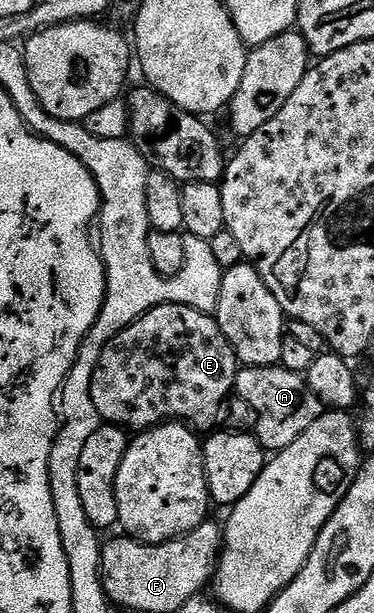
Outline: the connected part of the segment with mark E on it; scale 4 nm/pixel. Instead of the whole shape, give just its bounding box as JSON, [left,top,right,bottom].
[90,304,239,434]

